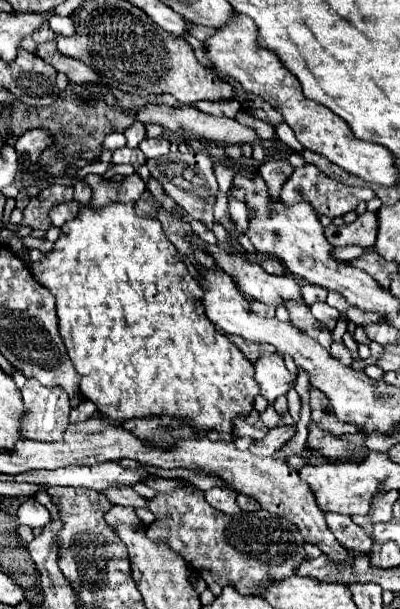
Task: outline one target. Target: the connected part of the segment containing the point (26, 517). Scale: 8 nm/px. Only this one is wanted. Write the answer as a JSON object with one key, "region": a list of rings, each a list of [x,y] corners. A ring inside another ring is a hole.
{"region":[[[33,497],[25,499],[17,511],[17,519],[21,525],[27,525],[31,529],[35,527],[45,527],[51,521],[51,513],[45,505],[37,503]]]}

